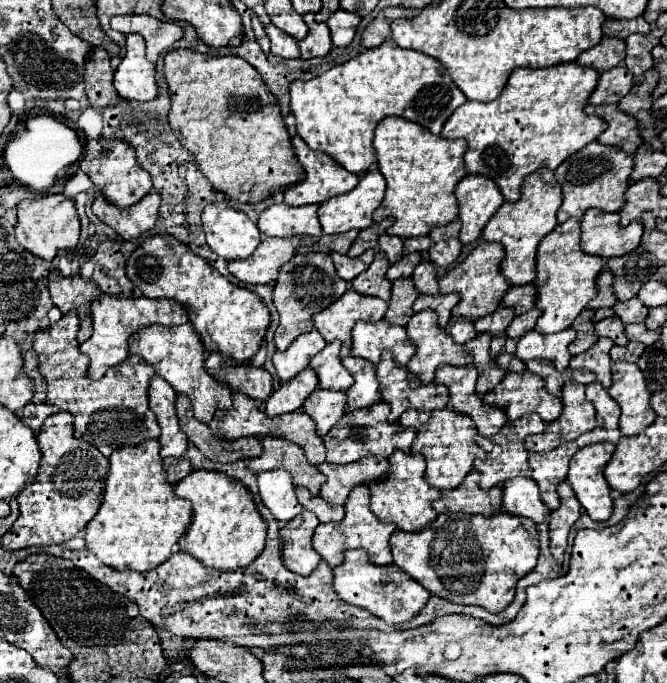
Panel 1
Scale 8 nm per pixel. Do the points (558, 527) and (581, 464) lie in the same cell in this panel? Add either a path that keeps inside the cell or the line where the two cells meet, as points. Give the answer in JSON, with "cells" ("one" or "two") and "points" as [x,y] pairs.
{"cells":"two","points":[[566,481],[575,491],[575,496],[581,503],[583,512]]}

